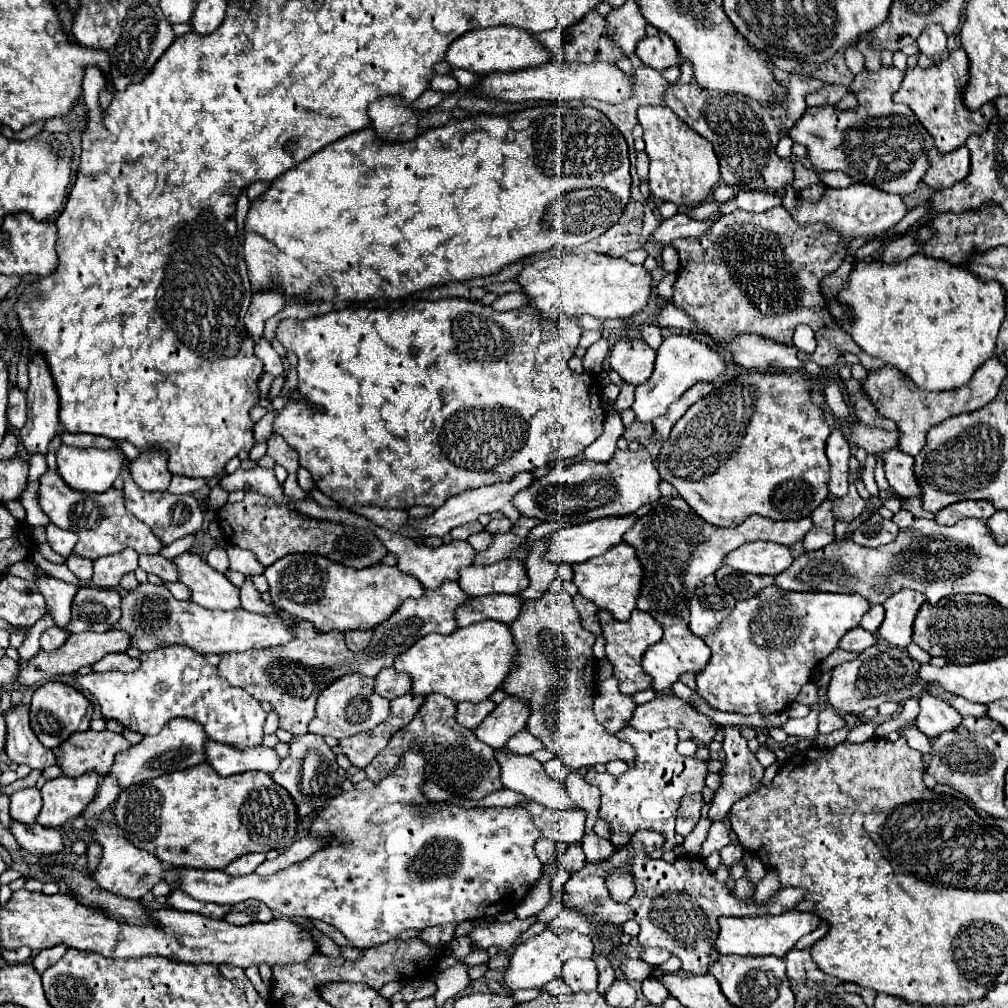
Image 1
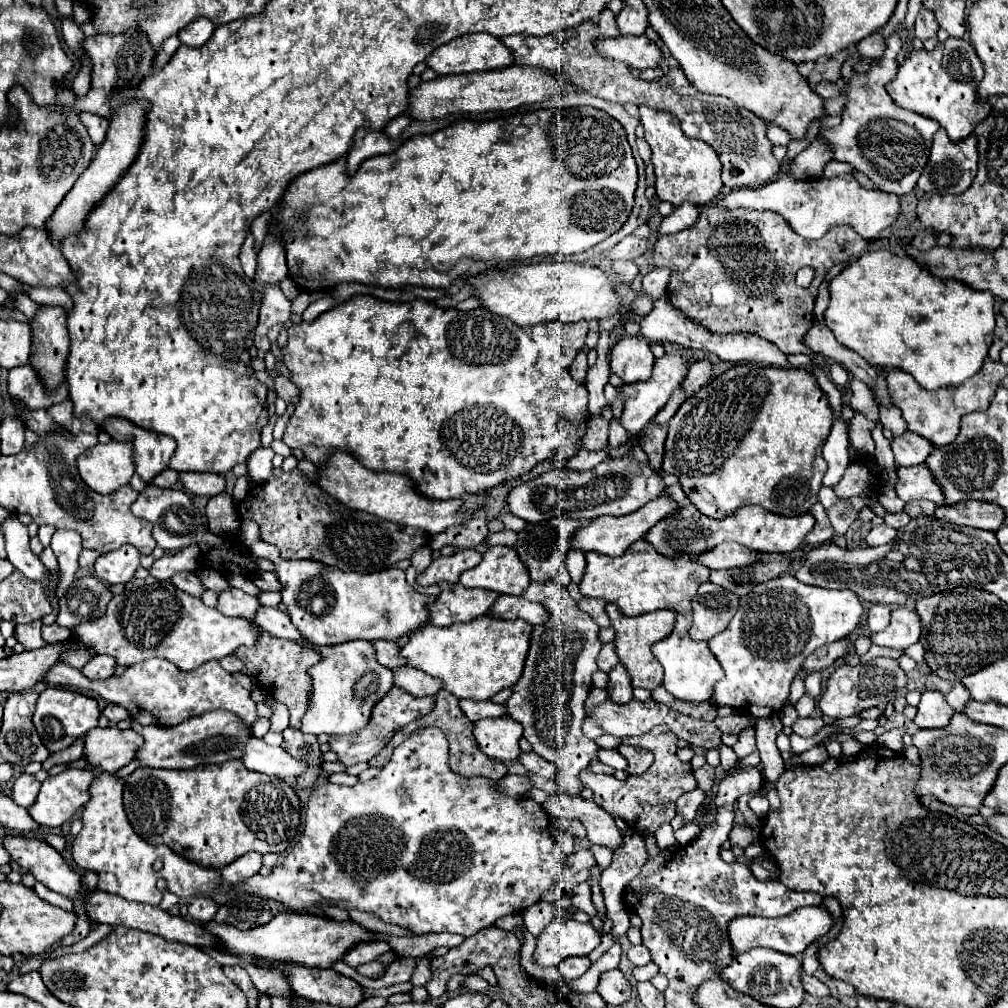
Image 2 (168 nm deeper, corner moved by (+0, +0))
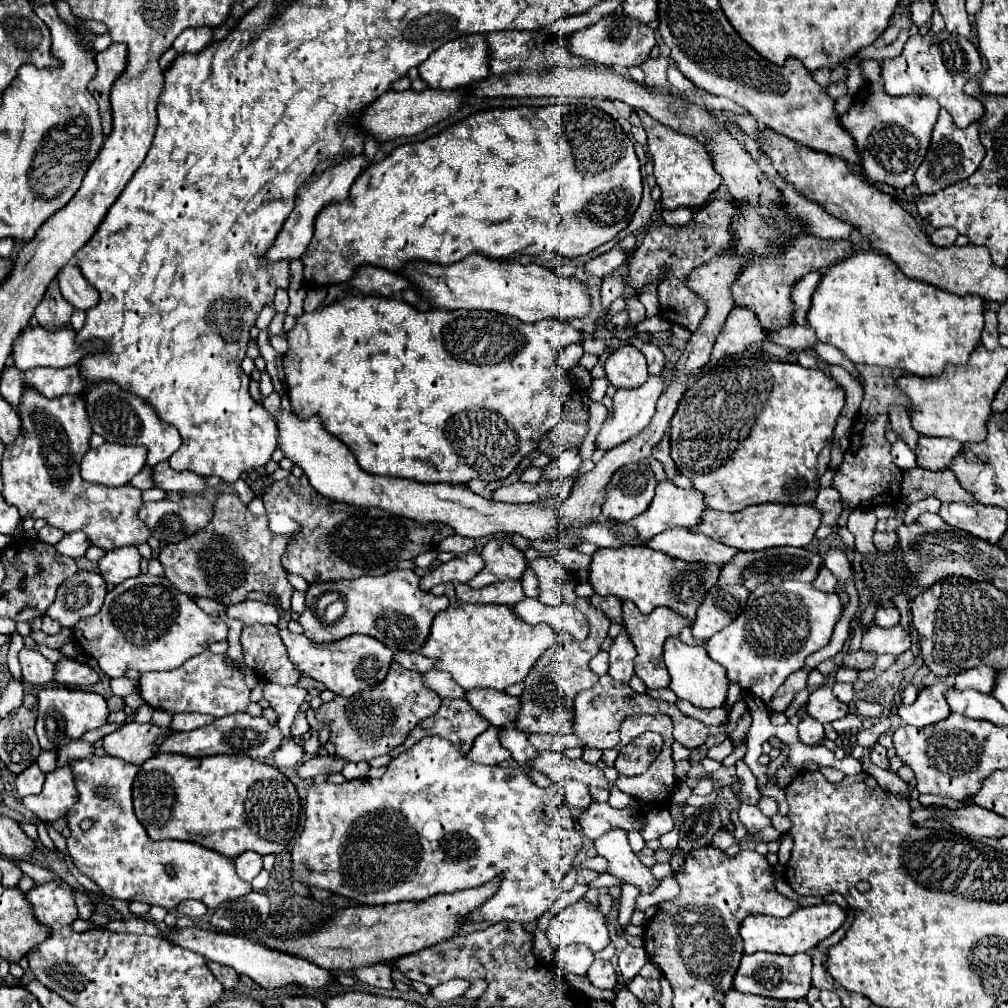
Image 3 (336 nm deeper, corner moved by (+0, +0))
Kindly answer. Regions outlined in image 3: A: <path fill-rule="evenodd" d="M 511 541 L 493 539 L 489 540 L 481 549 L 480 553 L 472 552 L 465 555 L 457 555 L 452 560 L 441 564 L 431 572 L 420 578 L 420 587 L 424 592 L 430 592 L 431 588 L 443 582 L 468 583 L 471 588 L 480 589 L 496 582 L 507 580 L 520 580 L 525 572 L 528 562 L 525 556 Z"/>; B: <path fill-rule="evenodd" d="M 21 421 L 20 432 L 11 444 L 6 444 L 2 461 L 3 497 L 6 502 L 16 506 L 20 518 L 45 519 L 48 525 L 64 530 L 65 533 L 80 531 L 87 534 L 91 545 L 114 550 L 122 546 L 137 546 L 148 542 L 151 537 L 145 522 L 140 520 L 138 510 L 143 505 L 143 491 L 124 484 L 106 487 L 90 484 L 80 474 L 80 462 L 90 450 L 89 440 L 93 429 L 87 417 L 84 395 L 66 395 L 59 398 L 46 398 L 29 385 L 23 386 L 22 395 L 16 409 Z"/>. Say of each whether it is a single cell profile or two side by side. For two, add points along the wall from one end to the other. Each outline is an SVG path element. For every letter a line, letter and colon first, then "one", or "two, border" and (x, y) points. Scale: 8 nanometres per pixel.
A: two, border (480, 553), (479, 555), (483, 560), (484, 566), (481, 571), (476, 573), (467, 582)
B: one

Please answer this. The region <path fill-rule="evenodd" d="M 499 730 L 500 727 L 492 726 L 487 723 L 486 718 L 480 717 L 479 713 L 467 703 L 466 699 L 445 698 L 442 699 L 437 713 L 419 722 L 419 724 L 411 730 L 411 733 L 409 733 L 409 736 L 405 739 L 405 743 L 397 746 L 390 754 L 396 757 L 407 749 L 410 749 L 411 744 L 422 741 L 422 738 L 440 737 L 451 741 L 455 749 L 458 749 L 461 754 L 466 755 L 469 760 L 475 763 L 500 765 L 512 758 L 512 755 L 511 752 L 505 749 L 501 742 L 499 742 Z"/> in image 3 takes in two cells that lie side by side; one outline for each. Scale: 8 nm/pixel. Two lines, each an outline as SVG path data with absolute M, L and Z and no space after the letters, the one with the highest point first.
M445 698L437 713L419 722L409 733L405 743L397 746L390 754L396 757L410 749L411 744L422 741L422 738L440 737L451 741L455 749L466 755L471 751L475 738L485 732L489 725L487 719L480 717L466 699Z
M489 725L485 732L475 738L466 757L478 764L500 765L512 758L511 752L499 742L500 727Z

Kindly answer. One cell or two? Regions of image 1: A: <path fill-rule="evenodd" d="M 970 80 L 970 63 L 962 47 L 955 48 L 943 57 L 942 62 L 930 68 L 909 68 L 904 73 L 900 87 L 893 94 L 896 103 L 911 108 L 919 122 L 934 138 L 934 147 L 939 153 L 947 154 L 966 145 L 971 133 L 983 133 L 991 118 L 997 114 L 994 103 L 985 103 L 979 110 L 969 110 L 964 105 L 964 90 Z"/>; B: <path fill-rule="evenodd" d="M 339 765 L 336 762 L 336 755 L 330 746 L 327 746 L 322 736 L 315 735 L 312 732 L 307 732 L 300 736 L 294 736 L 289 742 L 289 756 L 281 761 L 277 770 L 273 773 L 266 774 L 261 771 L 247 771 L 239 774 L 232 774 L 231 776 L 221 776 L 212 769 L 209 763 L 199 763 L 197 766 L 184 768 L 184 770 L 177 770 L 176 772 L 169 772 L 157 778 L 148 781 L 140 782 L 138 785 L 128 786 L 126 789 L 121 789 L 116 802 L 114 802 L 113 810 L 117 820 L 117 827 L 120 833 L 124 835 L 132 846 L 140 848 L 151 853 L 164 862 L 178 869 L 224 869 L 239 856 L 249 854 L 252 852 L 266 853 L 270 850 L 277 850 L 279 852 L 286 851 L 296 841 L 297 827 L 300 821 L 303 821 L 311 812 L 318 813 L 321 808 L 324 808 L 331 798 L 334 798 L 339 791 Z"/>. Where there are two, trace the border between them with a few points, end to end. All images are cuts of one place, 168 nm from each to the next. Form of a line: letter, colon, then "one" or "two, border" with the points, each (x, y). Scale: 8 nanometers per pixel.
A: one
B: two, border (270, 775), (290, 795), (296, 805), (296, 811), (300, 820)

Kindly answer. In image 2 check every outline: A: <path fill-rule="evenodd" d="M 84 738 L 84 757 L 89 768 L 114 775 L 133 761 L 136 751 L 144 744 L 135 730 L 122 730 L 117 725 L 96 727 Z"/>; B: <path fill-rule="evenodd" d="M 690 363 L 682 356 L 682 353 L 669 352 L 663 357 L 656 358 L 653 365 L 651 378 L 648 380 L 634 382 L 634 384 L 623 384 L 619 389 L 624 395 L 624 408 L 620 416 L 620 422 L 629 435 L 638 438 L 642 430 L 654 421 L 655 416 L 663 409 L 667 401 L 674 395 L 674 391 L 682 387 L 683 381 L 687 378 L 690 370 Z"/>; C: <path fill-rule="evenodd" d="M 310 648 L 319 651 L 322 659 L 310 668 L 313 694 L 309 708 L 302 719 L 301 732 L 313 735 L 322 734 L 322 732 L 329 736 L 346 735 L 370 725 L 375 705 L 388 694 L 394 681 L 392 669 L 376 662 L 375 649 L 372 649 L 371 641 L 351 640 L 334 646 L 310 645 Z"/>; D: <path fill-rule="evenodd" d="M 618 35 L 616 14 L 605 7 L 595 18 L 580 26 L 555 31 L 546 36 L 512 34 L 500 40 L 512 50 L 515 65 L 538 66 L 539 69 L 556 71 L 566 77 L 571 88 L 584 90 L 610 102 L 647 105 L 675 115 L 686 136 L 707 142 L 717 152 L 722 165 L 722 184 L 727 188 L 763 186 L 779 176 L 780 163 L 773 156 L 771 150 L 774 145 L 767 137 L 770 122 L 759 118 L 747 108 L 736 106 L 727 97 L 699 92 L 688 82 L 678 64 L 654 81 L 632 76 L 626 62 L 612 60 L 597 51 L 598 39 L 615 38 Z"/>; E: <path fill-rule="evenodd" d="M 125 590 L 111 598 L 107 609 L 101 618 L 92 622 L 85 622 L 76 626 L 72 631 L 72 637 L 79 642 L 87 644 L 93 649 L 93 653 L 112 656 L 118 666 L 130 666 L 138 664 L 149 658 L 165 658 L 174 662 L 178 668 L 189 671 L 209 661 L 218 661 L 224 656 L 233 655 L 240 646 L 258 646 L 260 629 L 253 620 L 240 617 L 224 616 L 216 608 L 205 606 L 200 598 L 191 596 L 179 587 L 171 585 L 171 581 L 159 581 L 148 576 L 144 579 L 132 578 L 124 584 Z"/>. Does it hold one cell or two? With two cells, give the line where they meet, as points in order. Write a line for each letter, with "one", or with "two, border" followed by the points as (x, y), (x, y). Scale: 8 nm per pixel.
A: one
B: one
C: one
D: one
E: one

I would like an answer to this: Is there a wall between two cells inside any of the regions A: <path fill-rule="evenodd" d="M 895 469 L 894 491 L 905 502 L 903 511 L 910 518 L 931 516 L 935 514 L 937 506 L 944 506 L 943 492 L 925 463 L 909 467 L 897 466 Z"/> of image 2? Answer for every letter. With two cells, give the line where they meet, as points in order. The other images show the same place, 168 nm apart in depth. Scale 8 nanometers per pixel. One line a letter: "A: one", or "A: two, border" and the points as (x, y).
A: two, border (905, 503), (912, 500), (927, 499), (937, 505)

